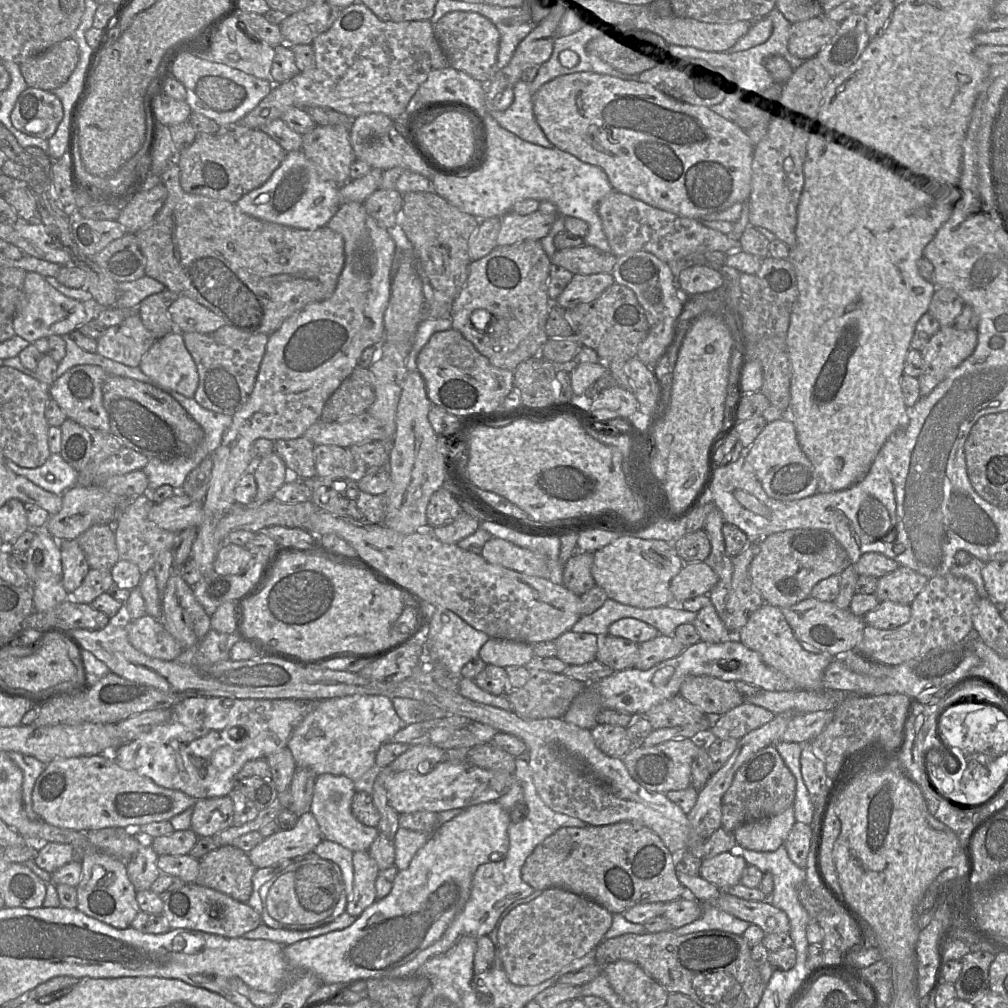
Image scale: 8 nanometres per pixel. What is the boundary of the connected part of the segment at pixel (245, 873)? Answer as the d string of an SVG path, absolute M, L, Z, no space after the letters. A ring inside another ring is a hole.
M221 845L199 859L196 883L246 903L253 891L252 878L257 868L248 853L230 845Z

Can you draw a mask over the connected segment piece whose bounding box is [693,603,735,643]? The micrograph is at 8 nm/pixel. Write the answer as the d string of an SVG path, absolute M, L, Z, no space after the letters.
M712 603L697 612L693 625L701 637L700 641L723 643L735 637L734 633L725 626Z

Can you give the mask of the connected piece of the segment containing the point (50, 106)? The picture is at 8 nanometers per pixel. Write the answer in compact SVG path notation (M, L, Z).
M28 87L11 112L13 126L21 132L48 140L63 119L63 105L53 91Z

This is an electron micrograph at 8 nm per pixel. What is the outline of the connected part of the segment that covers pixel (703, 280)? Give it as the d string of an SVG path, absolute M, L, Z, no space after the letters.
M694 265L681 270L679 285L688 296L710 293L723 285L719 272L705 265Z

